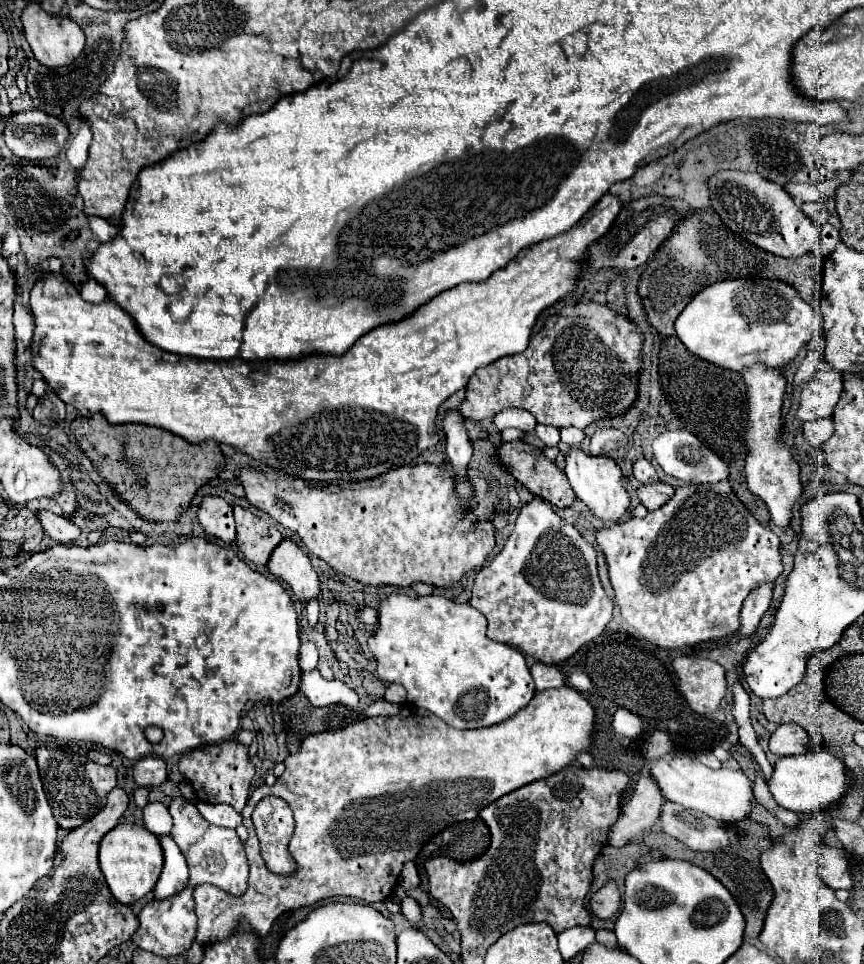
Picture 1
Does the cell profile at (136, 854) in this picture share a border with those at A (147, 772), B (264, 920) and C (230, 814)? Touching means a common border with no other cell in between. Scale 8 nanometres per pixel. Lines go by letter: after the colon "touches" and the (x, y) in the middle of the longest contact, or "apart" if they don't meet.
A: apart
B: apart
C: apart

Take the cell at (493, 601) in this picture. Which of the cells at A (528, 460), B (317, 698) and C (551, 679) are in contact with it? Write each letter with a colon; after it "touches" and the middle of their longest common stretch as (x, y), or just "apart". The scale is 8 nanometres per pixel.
A: touches (544, 499)
B: apart
C: touches (547, 664)

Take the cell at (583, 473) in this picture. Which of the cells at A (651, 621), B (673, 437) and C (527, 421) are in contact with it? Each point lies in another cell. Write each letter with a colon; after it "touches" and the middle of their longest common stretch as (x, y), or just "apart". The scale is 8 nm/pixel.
A: touches (613, 523)
B: apart
C: apart

